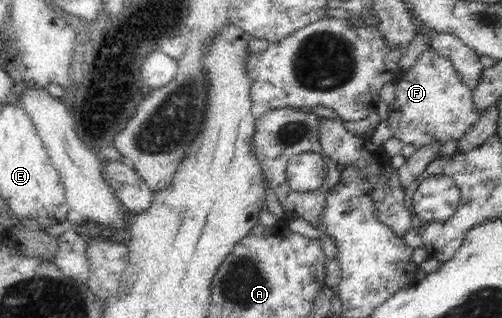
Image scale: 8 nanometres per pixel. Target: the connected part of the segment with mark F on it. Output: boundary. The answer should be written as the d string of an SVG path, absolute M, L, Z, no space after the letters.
M432 48L421 53L416 64L394 82L395 95L389 105L388 121L393 140L411 143L416 149L440 142L459 141L479 118L470 89L456 73L453 63Z

